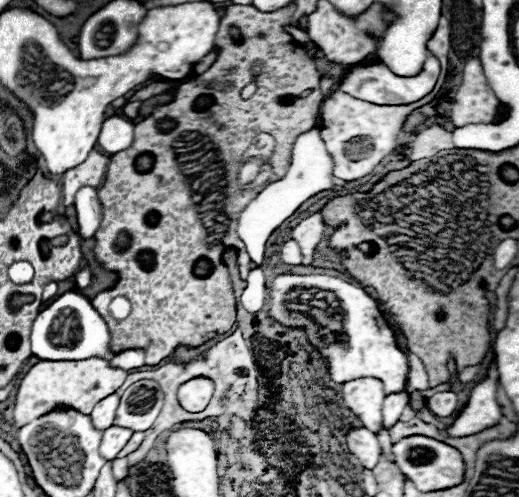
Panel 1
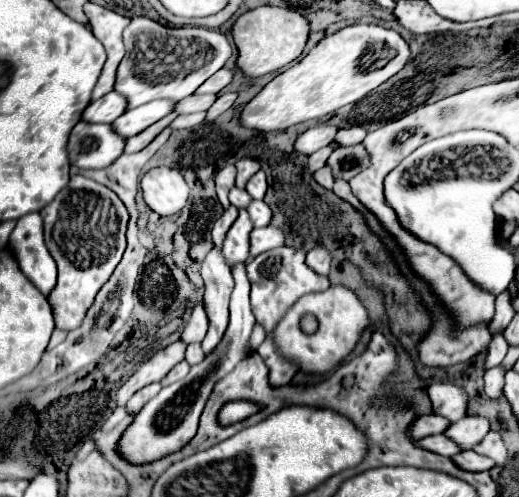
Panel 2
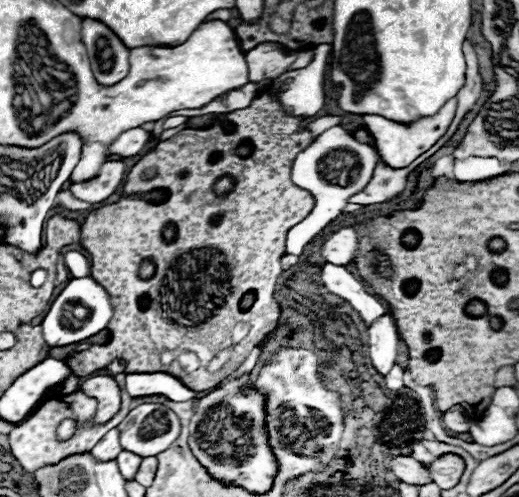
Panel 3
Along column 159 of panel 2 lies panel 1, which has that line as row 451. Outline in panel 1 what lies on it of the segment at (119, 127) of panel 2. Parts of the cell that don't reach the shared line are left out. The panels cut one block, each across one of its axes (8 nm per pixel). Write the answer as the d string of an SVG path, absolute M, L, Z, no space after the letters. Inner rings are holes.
M110 426L108 430L104 430L102 436L102 444L100 444L100 454L106 460L114 460L118 458L118 452L126 446L126 442L132 438L132 430L128 428L120 428L120 426Z

